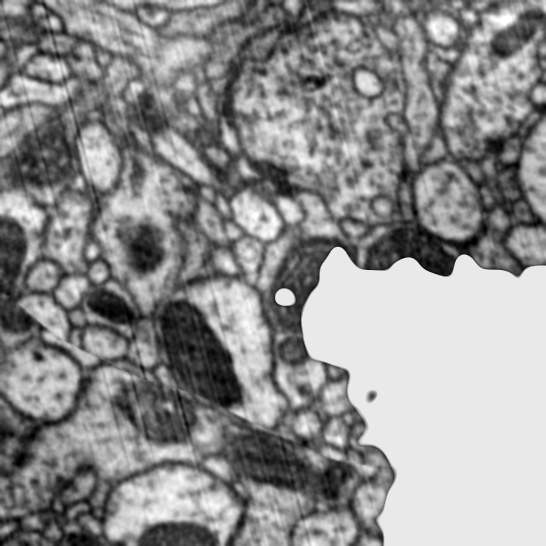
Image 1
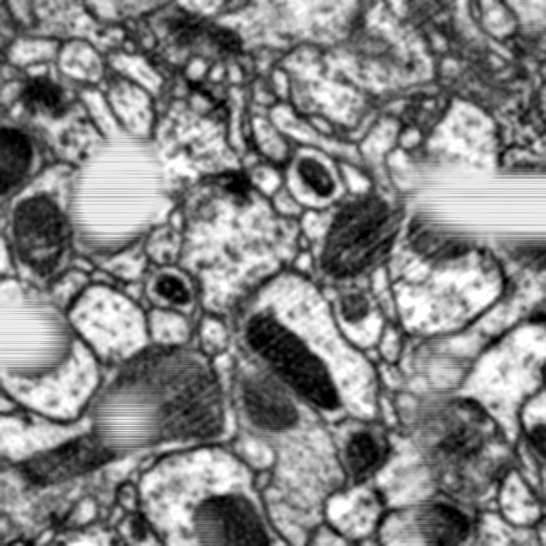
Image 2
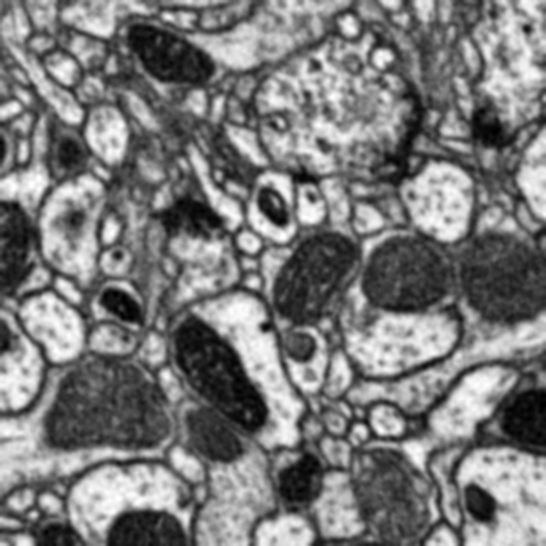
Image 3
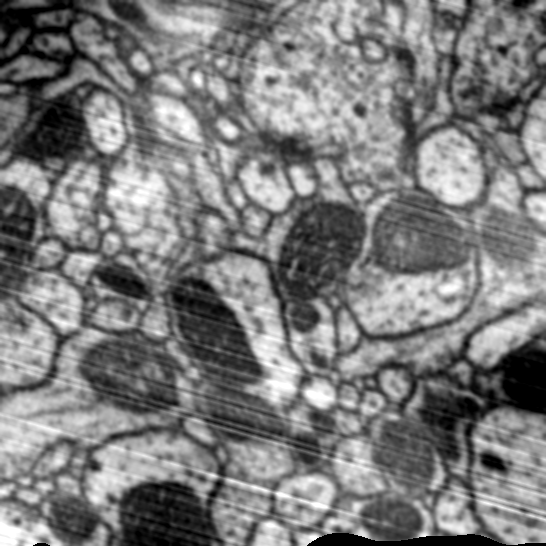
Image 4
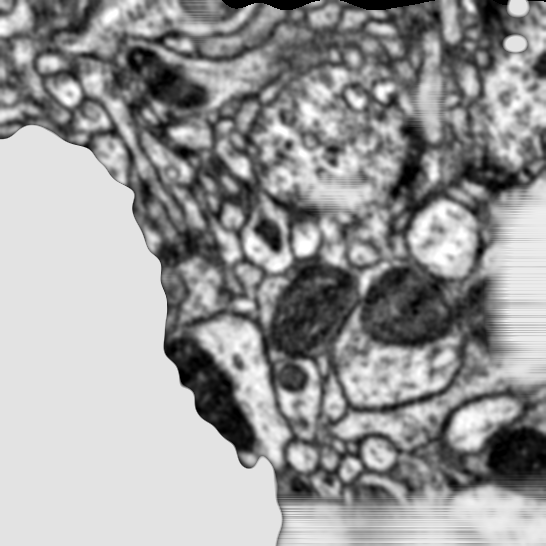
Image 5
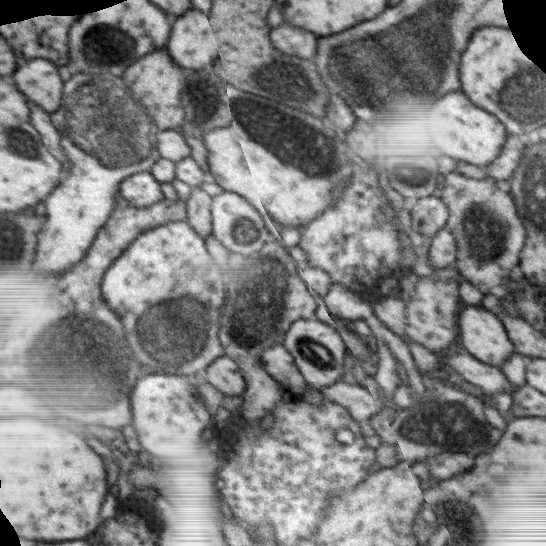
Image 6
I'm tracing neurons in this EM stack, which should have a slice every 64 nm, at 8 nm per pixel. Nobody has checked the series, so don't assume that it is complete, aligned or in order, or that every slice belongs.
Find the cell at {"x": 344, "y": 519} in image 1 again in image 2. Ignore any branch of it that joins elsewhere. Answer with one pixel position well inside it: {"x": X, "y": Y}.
{"x": 356, "y": 512}

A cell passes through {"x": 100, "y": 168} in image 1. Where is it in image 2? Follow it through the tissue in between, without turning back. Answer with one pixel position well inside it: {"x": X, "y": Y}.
{"x": 133, "y": 105}

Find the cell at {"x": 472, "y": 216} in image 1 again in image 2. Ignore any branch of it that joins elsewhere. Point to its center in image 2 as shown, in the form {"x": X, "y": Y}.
{"x": 463, "y": 151}

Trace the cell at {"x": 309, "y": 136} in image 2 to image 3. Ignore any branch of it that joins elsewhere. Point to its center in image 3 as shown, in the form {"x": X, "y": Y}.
{"x": 245, "y": 140}

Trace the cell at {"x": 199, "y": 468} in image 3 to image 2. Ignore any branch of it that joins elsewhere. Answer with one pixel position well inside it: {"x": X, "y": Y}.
{"x": 251, "y": 449}

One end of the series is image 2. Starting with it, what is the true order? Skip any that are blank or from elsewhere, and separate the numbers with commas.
2, 6, 3, 5, 4, 1

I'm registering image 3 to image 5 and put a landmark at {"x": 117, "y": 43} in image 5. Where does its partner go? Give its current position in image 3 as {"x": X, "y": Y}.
{"x": 112, "y": 19}

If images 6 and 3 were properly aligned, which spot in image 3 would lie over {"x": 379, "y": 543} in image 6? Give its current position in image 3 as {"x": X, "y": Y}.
{"x": 282, "y": 7}

